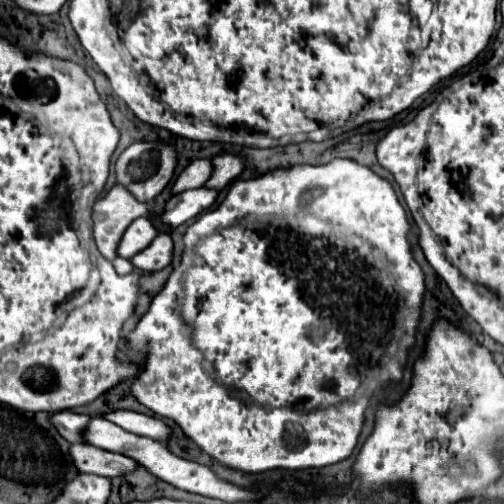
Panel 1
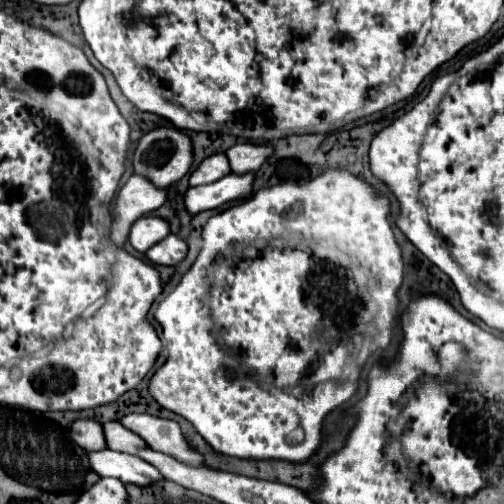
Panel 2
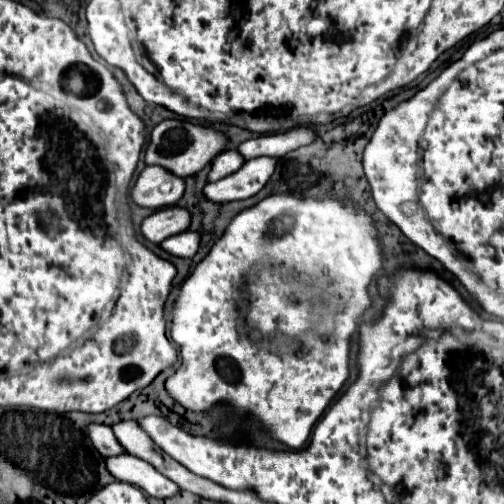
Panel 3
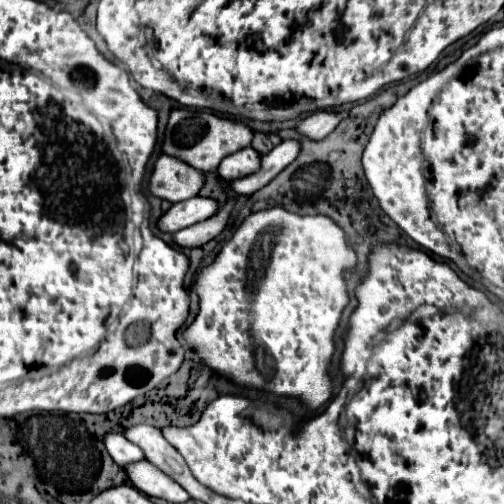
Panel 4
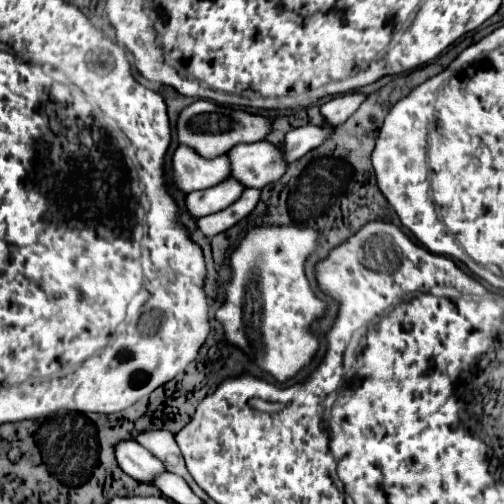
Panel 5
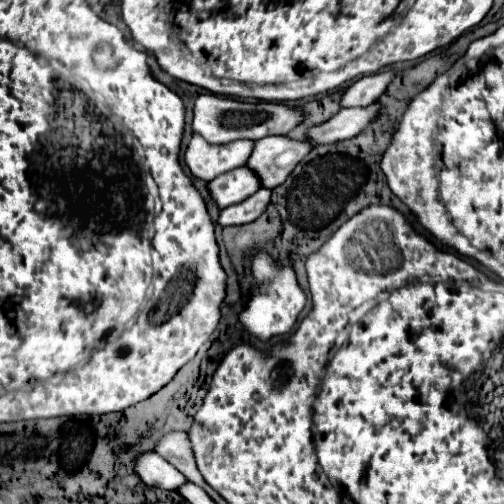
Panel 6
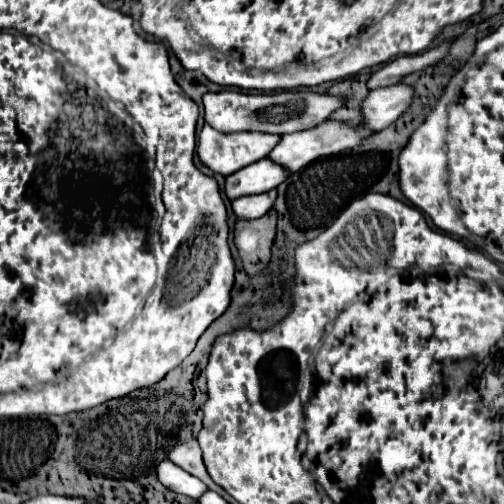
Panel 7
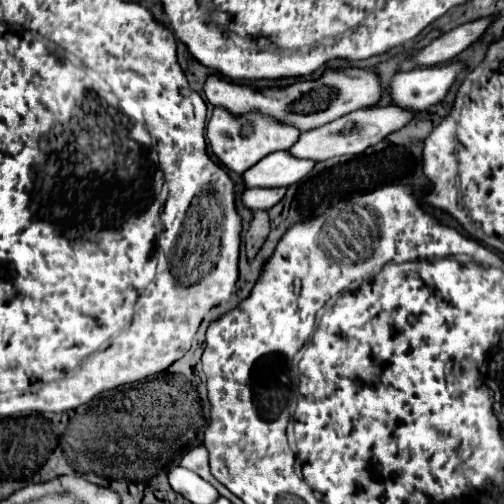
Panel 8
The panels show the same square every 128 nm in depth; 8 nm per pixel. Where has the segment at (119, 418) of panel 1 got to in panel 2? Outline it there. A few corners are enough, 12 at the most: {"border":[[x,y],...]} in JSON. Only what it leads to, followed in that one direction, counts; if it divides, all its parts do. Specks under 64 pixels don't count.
{"border":[[126,414],[120,422],[150,448],[202,464],[174,420]]}

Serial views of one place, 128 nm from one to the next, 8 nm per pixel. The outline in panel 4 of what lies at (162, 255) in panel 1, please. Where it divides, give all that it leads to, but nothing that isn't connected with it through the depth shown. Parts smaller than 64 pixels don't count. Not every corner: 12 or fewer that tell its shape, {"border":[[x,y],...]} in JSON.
{"border":[[234,202],[172,236],[182,248],[200,248],[224,230]]}

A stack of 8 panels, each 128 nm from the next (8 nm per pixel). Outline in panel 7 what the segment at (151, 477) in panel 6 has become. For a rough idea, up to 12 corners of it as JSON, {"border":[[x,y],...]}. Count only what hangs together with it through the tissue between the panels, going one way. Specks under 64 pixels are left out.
{"border":[[170,460],[156,466],[156,476],[176,494],[200,498],[208,490]]}

